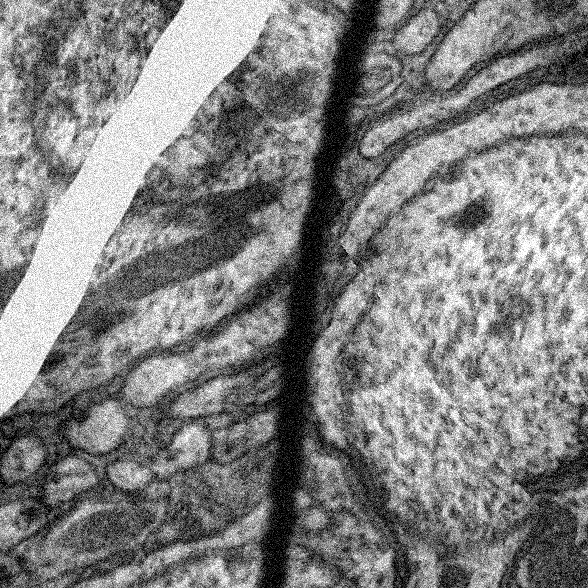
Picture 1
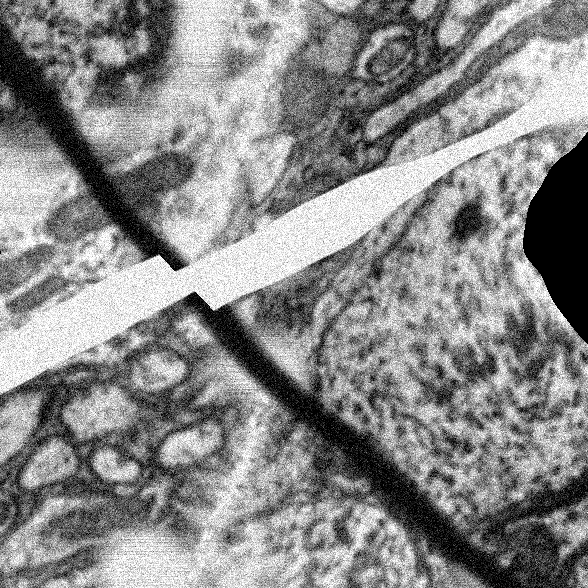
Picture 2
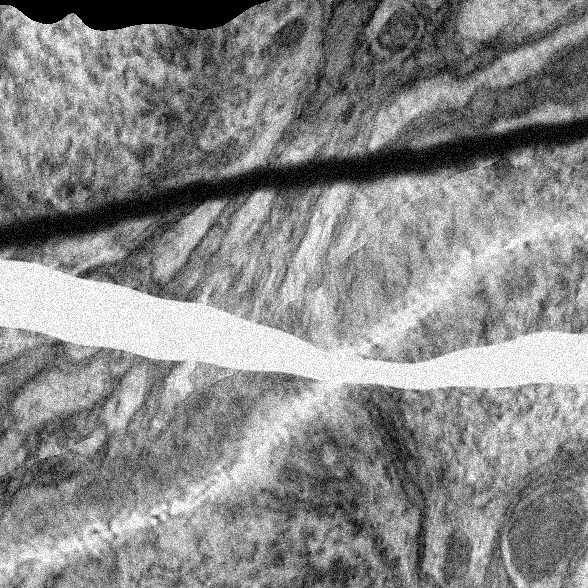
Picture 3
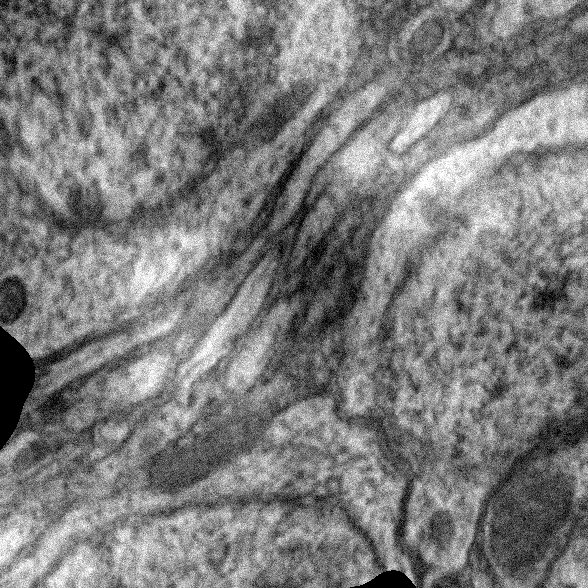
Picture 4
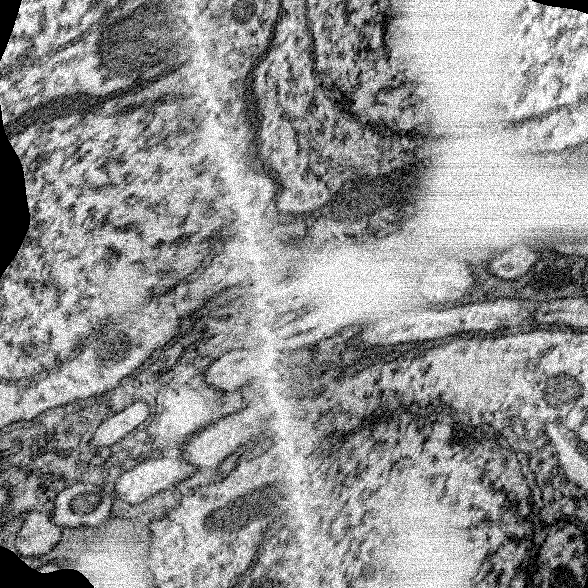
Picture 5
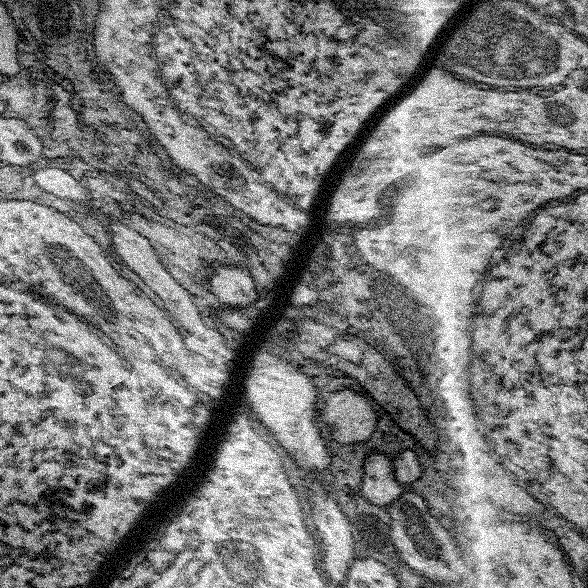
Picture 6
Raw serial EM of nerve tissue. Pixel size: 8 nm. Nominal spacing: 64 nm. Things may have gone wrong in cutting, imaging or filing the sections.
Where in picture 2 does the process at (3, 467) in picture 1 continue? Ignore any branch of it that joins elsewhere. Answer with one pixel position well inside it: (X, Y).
(16, 423)

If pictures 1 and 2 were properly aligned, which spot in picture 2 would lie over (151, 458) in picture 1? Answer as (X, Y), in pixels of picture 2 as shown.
(136, 459)

